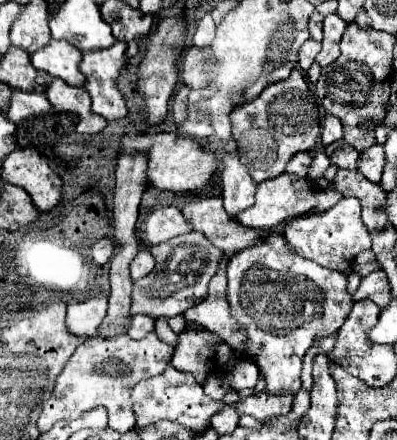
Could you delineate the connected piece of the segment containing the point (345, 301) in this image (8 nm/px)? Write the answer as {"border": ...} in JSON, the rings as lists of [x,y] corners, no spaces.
{"border":[[[273,235],[265,243],[239,251],[227,265],[227,279],[229,279],[227,301],[231,317],[239,325],[245,325],[247,351],[243,353],[243,357],[253,361],[263,371],[265,391],[275,395],[279,393],[295,395],[301,389],[303,355],[307,353],[307,349],[315,339],[337,331],[353,307],[353,299],[345,287],[347,277],[339,271],[323,269],[315,261],[307,261],[297,253],[291,253],[291,249],[287,249],[285,239],[281,235]]]}

